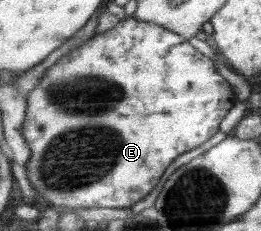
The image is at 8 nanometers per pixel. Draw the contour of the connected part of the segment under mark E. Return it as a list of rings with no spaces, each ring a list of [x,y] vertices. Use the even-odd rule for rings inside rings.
[[[131,16],[110,28],[108,32],[100,33],[90,38],[84,46],[78,50],[72,50],[66,54],[66,58],[58,60],[56,66],[52,66],[48,72],[44,72],[34,90],[28,95],[28,110],[22,123],[22,136],[30,147],[30,160],[26,162],[26,174],[32,184],[32,188],[39,196],[52,202],[57,209],[70,210],[78,208],[128,208],[148,196],[156,183],[162,177],[162,172],[174,162],[180,154],[192,150],[204,144],[218,132],[218,124],[226,116],[226,112],[234,106],[234,94],[228,82],[216,72],[214,62],[206,56],[202,56],[198,50],[192,48],[190,42],[186,42],[178,33],[163,28],[162,25],[154,24]]]

